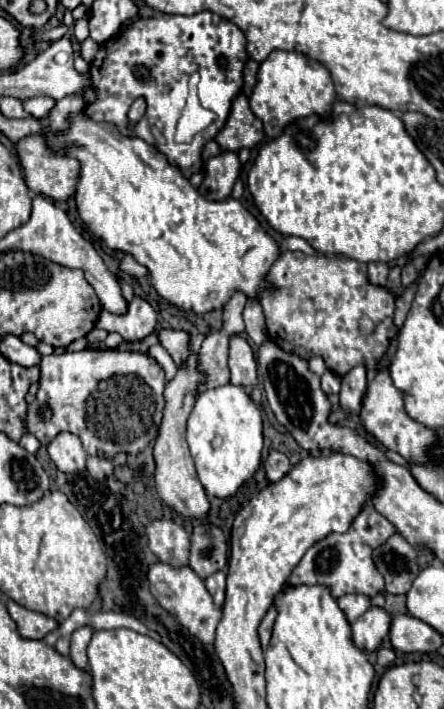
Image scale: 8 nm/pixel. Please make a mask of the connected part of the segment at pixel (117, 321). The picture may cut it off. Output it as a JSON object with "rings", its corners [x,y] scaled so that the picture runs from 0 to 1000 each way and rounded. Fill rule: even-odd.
{"rings":[[[304,416],[300,425],[291,427],[291,439],[273,447],[227,439],[227,444],[218,450],[218,461],[236,464],[245,470],[264,467],[286,481],[318,481],[322,475],[331,475],[349,467],[354,441],[322,419]]]}

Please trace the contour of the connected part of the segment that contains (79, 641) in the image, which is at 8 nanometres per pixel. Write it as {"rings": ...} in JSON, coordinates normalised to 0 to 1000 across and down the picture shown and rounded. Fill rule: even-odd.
{"rings":[[[178,884],[160,896],[160,932],[182,944],[196,941],[196,910],[205,904],[205,896],[205,884]]]}

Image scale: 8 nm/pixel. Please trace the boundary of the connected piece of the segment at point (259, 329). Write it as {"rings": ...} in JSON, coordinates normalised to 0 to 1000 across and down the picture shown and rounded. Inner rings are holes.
{"rings":[[[561,422],[561,427],[547,436],[547,450],[552,450],[556,472],[574,481],[574,487],[592,487],[601,481],[601,464],[597,464],[597,447],[588,430]]]}

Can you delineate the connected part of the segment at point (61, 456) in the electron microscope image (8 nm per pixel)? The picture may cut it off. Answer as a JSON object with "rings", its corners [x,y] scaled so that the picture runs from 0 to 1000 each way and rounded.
{"rings":[[[133,611],[115,622],[115,628],[106,628],[106,636],[110,636],[110,642],[133,664],[142,664],[142,667],[191,664],[196,639],[191,639],[182,619],[173,614]]]}

